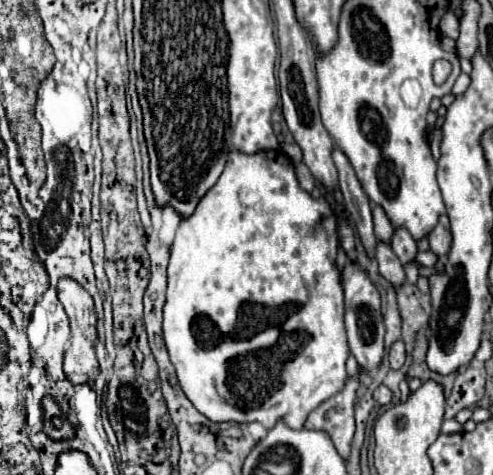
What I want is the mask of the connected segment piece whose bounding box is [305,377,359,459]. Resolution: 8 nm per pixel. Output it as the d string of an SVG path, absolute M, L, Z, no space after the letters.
M347 377L345 387L323 401L307 419L305 429L323 429L331 435L335 449L343 459L349 457L351 439L355 433L355 399L359 377Z

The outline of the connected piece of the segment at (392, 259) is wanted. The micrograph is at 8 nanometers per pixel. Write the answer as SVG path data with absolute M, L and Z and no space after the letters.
M383 241L377 243L375 259L377 259L377 263L379 263L379 273L381 273L391 285L399 287L399 285L405 283L403 265L401 265L401 261L397 259L397 255L393 253L393 249L391 249L389 243L383 243Z

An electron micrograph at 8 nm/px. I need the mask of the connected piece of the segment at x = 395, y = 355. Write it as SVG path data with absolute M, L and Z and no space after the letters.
M403 341L393 343L391 353L389 353L389 363L391 363L391 369L401 369L403 367L403 363L405 363L405 345L403 345Z

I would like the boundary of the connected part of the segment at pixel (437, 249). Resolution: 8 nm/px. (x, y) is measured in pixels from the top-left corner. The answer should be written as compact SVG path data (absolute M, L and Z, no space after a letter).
M441 215L439 223L429 233L429 245L431 245L433 253L437 253L437 255L447 255L449 253L451 229L449 229L449 217L447 215Z

